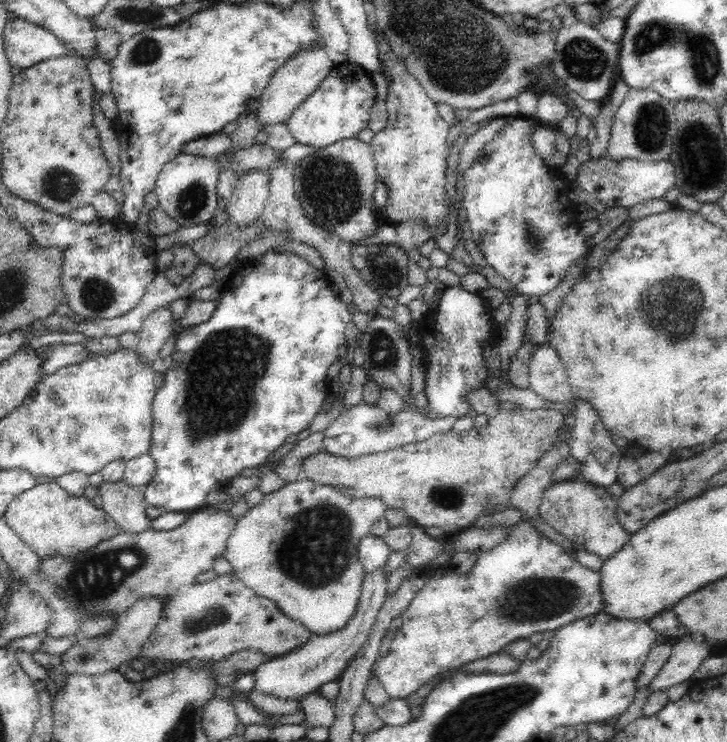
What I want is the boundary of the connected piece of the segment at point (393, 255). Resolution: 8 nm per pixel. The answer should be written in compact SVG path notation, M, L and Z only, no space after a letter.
M357 243L350 246L354 269L362 274L368 286L372 287L381 297L390 296L395 298L402 292L404 286L410 284L408 280L408 260L410 258L401 246L387 244L362 246Z

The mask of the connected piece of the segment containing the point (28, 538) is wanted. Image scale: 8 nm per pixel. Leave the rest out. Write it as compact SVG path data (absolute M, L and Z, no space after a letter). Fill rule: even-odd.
M47 481L37 483L34 488L22 492L10 502L6 508L5 519L8 526L28 544L28 547L40 558L46 559L54 556L62 556L65 560L72 560L72 556L84 554L99 542L108 540L112 536L122 533L122 527L112 520L103 508L98 508L92 501L83 496L70 496L58 483Z

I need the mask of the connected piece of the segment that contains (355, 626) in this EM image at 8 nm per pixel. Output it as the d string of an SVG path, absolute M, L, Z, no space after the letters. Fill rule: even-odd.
M386 565L382 569L365 575L358 606L344 629L325 635L312 634L308 642L298 648L260 664L252 672L255 678L255 689L268 696L294 701L306 694L319 692L326 682L338 681L350 660L364 646L387 597L388 578L384 572L385 567Z

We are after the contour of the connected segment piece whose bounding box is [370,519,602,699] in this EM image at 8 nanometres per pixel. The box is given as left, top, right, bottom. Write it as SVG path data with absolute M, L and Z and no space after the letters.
M522 519L510 526L504 542L480 554L468 575L460 575L448 565L431 572L431 580L402 612L402 627L394 634L387 655L374 662L370 678L375 676L383 684L390 699L407 699L436 674L496 654L515 640L545 631L556 632L573 621L599 614L600 610L600 572L584 568L560 545Z

